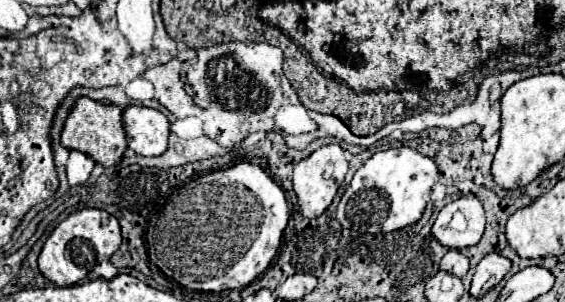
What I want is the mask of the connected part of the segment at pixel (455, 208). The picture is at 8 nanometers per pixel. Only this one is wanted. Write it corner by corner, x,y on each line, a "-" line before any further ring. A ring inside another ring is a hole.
461,196
449,202
433,222
433,236
447,248
479,244
485,230
485,210
477,196

